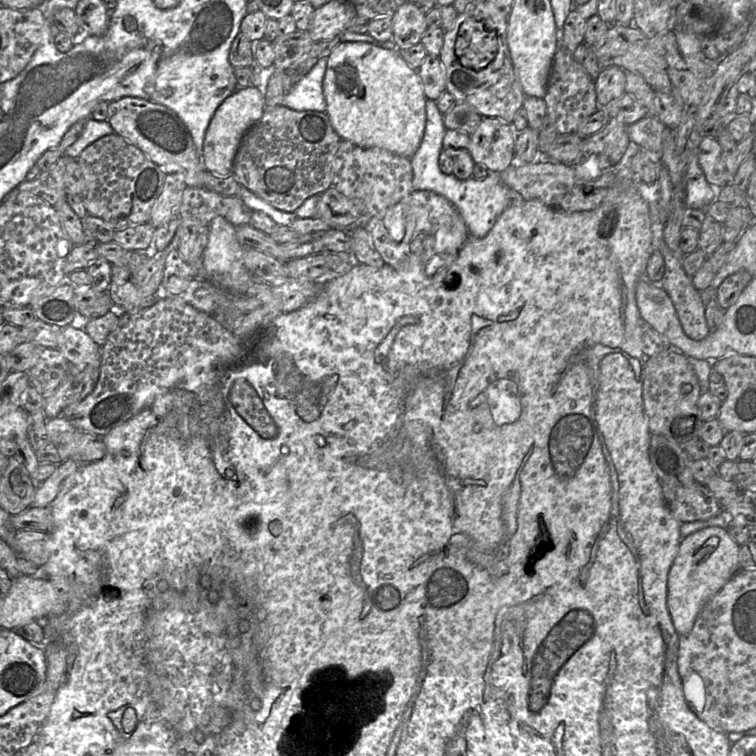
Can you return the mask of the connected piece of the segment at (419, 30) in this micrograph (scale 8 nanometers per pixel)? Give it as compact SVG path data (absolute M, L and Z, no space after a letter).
M405 2L392 16L393 40L399 49L407 49L417 43L427 30L426 14L415 3Z

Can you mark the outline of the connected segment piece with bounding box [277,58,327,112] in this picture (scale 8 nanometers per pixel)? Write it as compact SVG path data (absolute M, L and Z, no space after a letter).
M321 58L286 95L277 97L277 105L296 111L326 112L327 104L323 92L326 68L327 58Z

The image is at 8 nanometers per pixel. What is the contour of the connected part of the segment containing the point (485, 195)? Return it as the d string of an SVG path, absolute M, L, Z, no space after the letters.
M427 99L424 135L418 150L410 158L414 190L433 191L445 197L459 211L469 236L482 238L489 232L497 218L507 207L524 198L502 182L499 172L490 172L483 179L470 177L467 180L460 180L452 173L444 174L439 168L438 161L443 149L445 132L446 127L443 123L443 114L439 111L436 101Z

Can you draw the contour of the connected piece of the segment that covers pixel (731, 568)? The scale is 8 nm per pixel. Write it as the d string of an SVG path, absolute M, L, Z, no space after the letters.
M707 527L680 540L667 580L667 608L678 635L693 629L704 605L741 569L739 551L740 546L721 527Z

